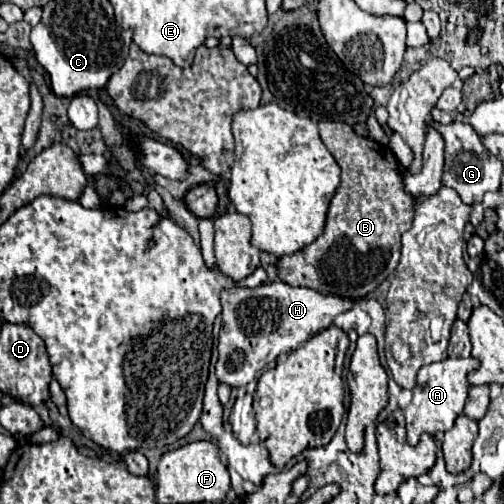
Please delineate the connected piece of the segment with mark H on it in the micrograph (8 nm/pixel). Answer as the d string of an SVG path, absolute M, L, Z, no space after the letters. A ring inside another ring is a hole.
M268 283L264 287L230 287L222 289L222 329L218 335L218 363L216 377L230 389L248 385L254 375L272 363L278 355L294 351L312 333L330 327L334 317L352 309L354 299L334 293L320 293L310 287L292 287L288 283Z

